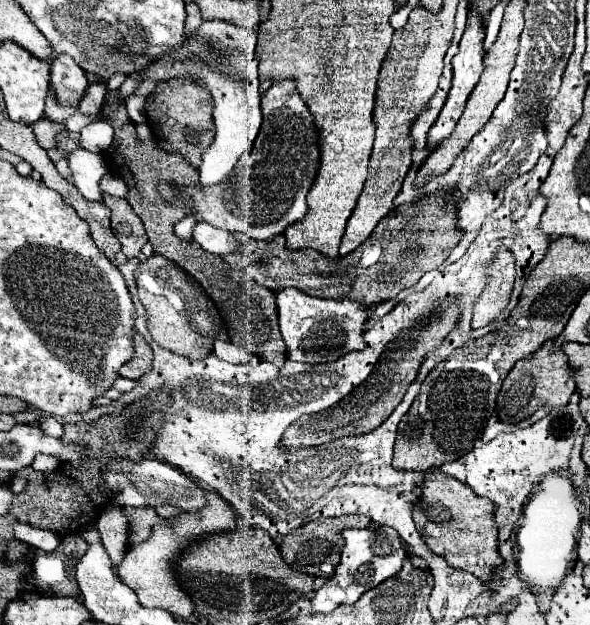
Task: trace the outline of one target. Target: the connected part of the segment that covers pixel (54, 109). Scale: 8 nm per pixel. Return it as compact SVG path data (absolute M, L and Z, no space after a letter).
M50 89L48 99L46 99L46 117L58 123L64 123L70 115L74 115L76 109L66 109L66 105L58 105L58 101L54 101L54 91Z

